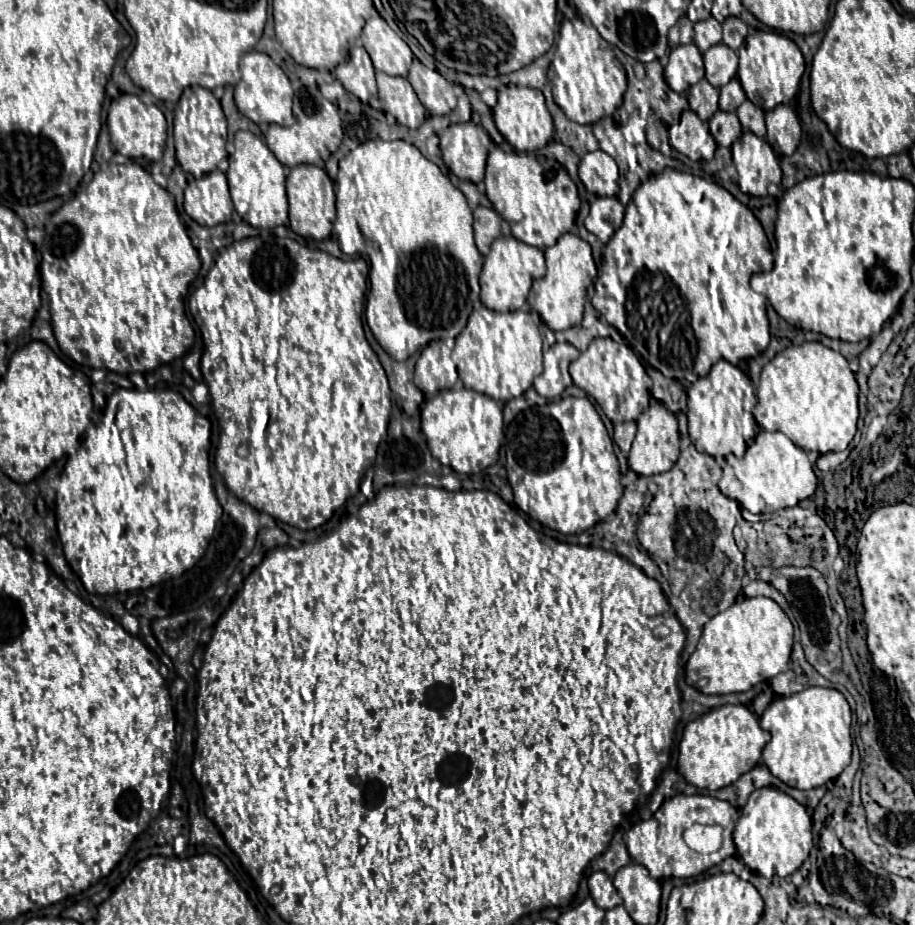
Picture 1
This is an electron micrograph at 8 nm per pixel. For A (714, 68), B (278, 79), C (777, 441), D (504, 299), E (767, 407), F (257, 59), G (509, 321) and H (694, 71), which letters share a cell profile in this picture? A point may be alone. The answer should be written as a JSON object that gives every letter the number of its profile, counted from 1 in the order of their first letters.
{"A":1,"B":2,"C":3,"D":4,"E":5,"F":2,"G":6,"H":7}

